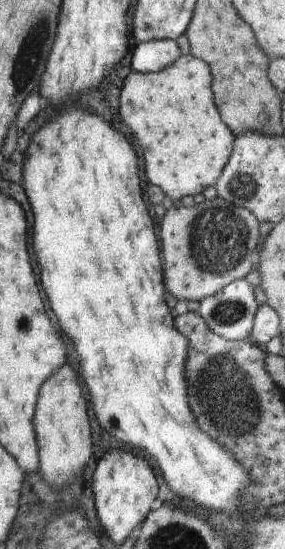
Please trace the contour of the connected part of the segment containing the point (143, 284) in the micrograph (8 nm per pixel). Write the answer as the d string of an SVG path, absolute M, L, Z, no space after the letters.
M76 102L35 134L23 172L25 190L37 216L35 250L39 254L43 282L49 290L53 310L63 320L62 328L75 340L83 358L85 380L95 398L95 410L103 430L152 456L174 493L207 507L209 512L217 508L229 514L238 513L241 518L242 511L251 509L247 492L255 480L235 455L225 452L225 447L221 448L199 430L189 408L184 377L188 340L183 332L175 330L173 316L165 304L161 256L151 214L141 198L137 164L137 154L129 140L99 114L79 108Z

